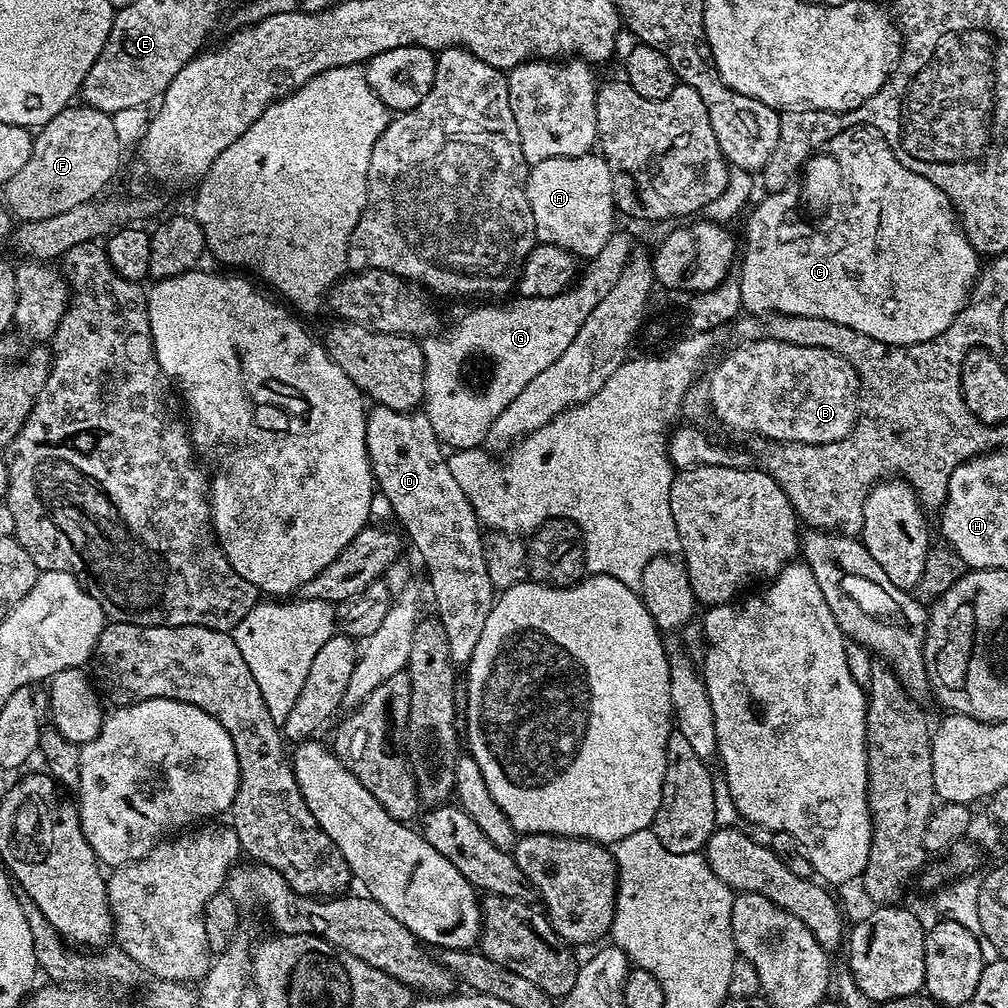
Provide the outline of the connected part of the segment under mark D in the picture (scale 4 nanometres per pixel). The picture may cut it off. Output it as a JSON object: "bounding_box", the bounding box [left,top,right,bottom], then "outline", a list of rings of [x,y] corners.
{"bounding_box":[366,406,494,666],"outline":[[[376,406],[367,413],[367,418],[366,450],[368,461],[372,464],[375,487],[379,495],[385,496],[390,502],[391,515],[400,519],[400,524],[408,531],[417,554],[424,559],[428,584],[432,587],[432,600],[436,603],[434,612],[446,630],[450,660],[453,665],[467,666],[474,654],[474,646],[478,646],[478,638],[482,638],[486,618],[490,618],[494,603],[490,574],[486,574],[486,554],[480,519],[476,516],[474,506],[470,506],[470,498],[462,494],[462,486],[458,486],[454,474],[450,474],[445,449],[434,434],[434,426],[430,426],[430,418],[423,411],[399,412]]]}

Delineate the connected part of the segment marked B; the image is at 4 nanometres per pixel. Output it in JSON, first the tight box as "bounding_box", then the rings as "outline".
{"bounding_box":[708,338,860,445],"outline":[[[757,338],[751,342],[744,342],[739,345],[716,369],[712,372],[712,377],[708,380],[708,400],[712,403],[712,412],[729,428],[732,432],[745,432],[748,436],[765,436],[777,445],[786,444],[826,444],[838,442],[851,435],[852,428],[856,424],[856,417],[860,407],[860,379],[856,377],[856,370],[850,366],[848,360],[843,360],[838,354],[834,354],[825,348],[815,348],[806,346],[802,342],[791,344],[788,340],[763,340]]]}

